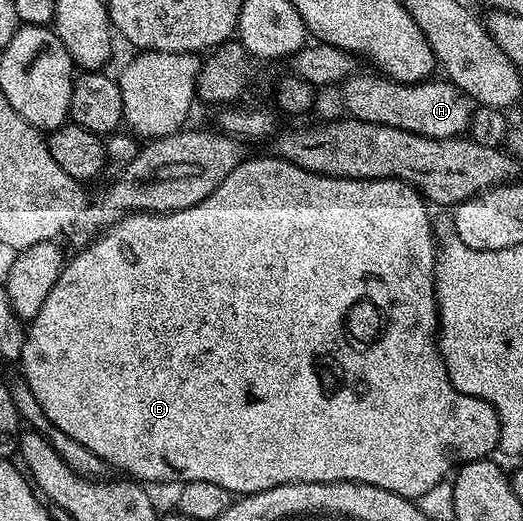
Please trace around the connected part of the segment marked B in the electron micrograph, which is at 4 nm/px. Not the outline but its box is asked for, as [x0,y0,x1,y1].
[19,157,501,500]

